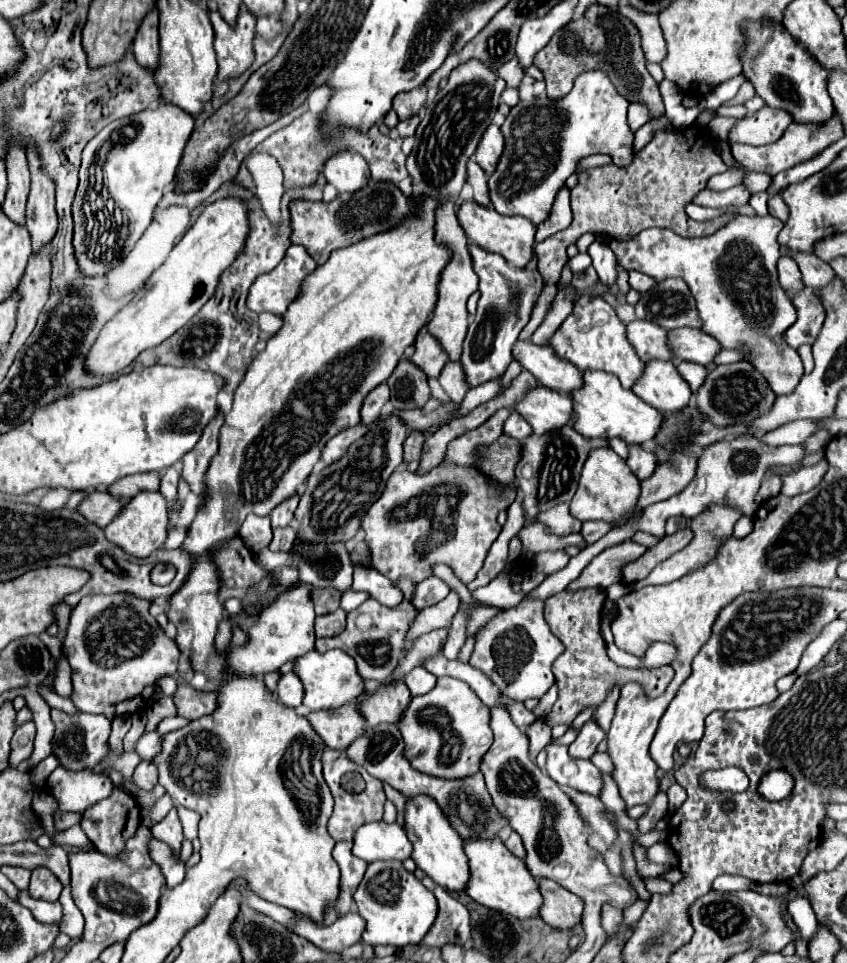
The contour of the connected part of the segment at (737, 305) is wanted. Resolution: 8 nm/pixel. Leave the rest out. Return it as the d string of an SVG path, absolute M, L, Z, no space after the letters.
M736 214L734 218L730 218L722 228L718 228L710 236L682 238L672 230L648 228L626 242L610 240L608 246L612 248L618 264L624 270L644 272L644 274L656 278L658 282L668 276L682 278L690 286L692 296L696 300L696 308L698 308L698 314L702 320L702 330L708 332L710 336L716 336L716 340L720 340L722 348L744 348L750 354L748 360L752 364L756 364L756 368L760 368L760 372L764 372L764 378L772 384L772 390L776 394L788 394L800 382L804 368L802 368L802 360L800 360L798 352L794 348L788 348L780 340L782 332L796 322L796 308L794 308L792 300L786 296L786 292L782 290L782 286L778 282L778 272L776 272L776 262L782 256L776 236L782 226L784 224L774 216Z

